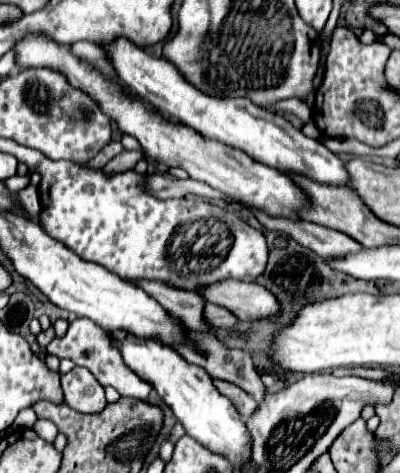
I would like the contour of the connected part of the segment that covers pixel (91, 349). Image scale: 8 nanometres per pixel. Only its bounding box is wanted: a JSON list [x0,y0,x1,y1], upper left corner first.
[46,318,152,400]

